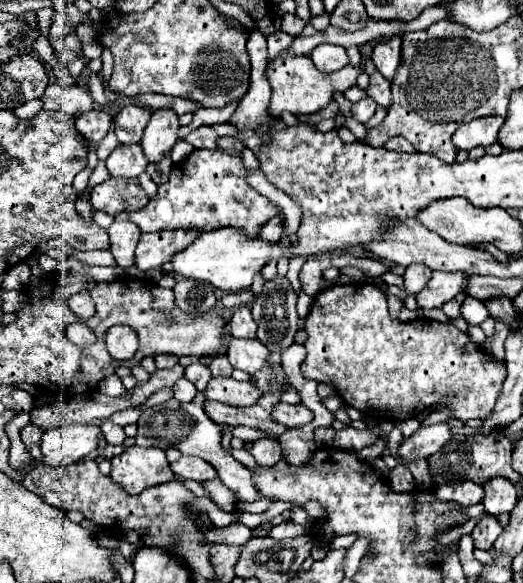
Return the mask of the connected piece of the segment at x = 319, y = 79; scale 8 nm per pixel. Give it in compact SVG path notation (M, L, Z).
M368 42L364 46L360 46L362 52L362 62L360 66L344 66L338 72L332 74L324 74L318 72L316 66L312 64L312 60L308 56L294 56L294 54L286 54L280 52L266 68L266 78L272 86L272 98L270 98L270 106L268 106L268 114L272 118L280 118L282 112L292 112L292 114L312 114L314 110L322 110L324 106L328 106L328 102L334 100L336 92L346 92L348 88L356 86L356 78L364 72L364 62L370 60L372 56L372 48L376 42Z

